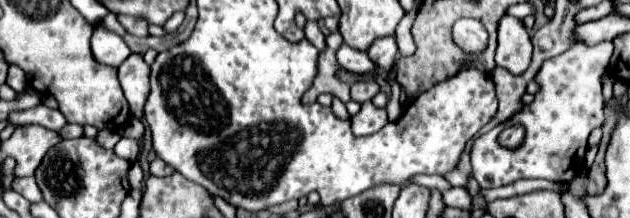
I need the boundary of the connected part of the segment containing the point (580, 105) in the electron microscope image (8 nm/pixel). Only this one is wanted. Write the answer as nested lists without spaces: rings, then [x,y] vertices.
[[[613,42],[595,44],[591,48],[583,44],[571,46],[567,52],[549,58],[543,62],[539,72],[535,74],[535,82],[539,84],[539,90],[535,94],[535,100],[521,108],[521,112],[513,114],[507,122],[509,126],[521,124],[527,132],[525,142],[517,150],[509,150],[497,144],[497,134],[503,130],[499,124],[491,128],[487,134],[481,134],[471,148],[471,176],[479,182],[481,188],[497,188],[511,184],[519,178],[545,178],[555,182],[571,182],[575,176],[583,172],[583,160],[587,152],[587,138],[593,128],[603,124],[603,94],[601,94],[601,76],[605,74],[609,62],[613,56]]]

